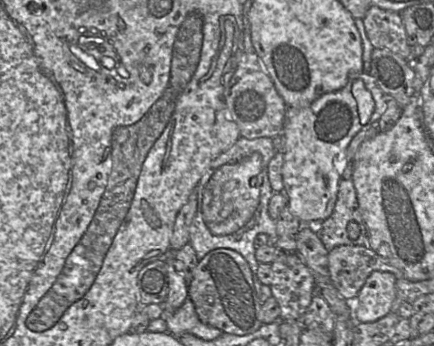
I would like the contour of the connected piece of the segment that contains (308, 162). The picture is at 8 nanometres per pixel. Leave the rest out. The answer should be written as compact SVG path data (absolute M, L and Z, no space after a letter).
M350 72L348 77L348 83L345 87L340 90L325 93L319 98L314 100L308 106L303 108L288 107L286 111L286 117L283 127L283 134L285 136L285 151L284 151L284 162L282 166L282 179L284 184L283 193L287 196L287 204L291 213L296 216L302 223L310 223L313 221L324 221L333 212L334 206L337 200L338 187L340 180L342 179L342 172L346 167L346 149L352 140L352 138L360 131L366 128L365 126L372 123L378 122L381 115L385 111L386 101L388 97L382 89L379 87L377 80L367 72Z

